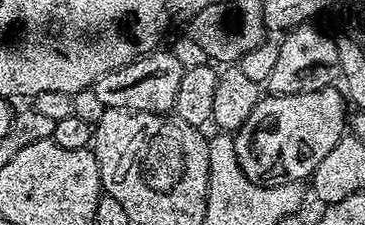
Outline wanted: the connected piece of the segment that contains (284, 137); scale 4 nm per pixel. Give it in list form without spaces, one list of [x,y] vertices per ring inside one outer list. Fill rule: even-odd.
[[[333,85],[312,92],[270,94],[252,108],[252,116],[234,134],[236,160],[248,176],[261,186],[301,183],[313,175],[316,164],[340,144],[348,130],[347,99]]]

